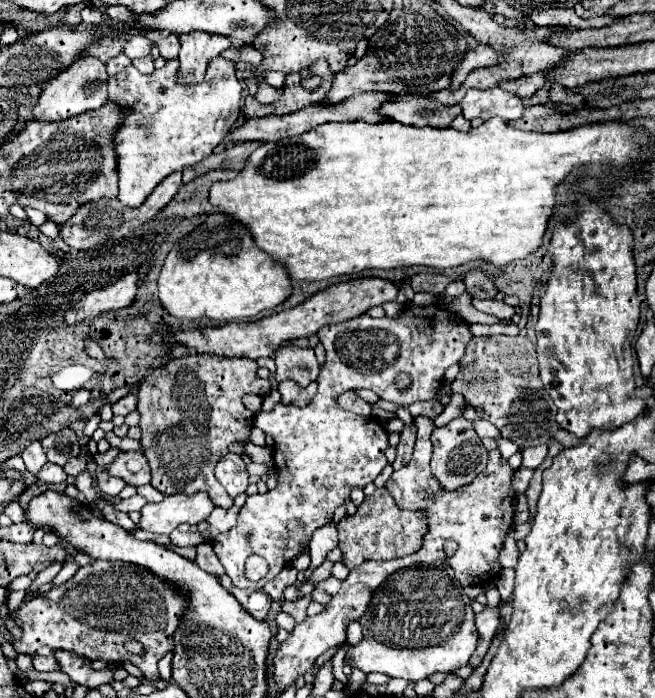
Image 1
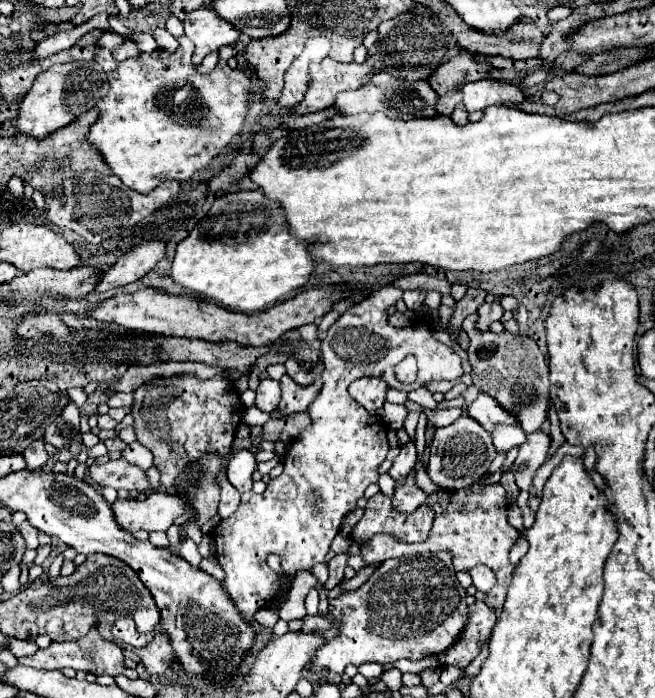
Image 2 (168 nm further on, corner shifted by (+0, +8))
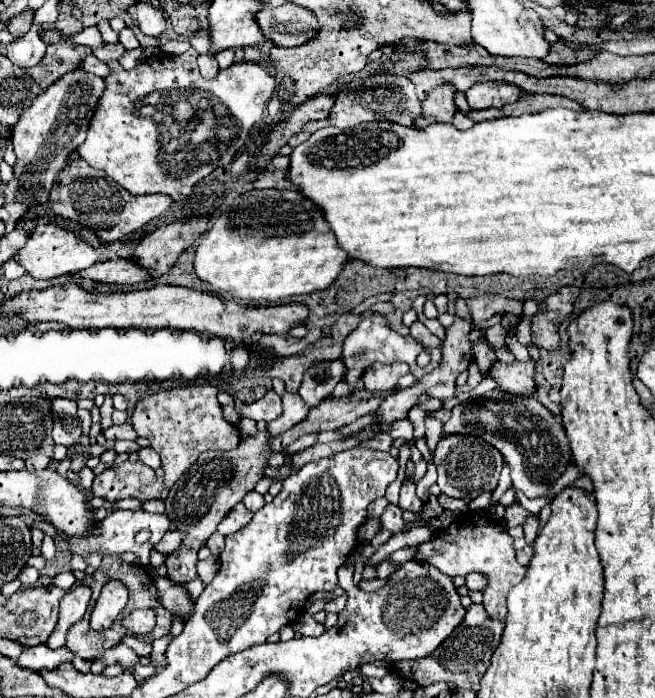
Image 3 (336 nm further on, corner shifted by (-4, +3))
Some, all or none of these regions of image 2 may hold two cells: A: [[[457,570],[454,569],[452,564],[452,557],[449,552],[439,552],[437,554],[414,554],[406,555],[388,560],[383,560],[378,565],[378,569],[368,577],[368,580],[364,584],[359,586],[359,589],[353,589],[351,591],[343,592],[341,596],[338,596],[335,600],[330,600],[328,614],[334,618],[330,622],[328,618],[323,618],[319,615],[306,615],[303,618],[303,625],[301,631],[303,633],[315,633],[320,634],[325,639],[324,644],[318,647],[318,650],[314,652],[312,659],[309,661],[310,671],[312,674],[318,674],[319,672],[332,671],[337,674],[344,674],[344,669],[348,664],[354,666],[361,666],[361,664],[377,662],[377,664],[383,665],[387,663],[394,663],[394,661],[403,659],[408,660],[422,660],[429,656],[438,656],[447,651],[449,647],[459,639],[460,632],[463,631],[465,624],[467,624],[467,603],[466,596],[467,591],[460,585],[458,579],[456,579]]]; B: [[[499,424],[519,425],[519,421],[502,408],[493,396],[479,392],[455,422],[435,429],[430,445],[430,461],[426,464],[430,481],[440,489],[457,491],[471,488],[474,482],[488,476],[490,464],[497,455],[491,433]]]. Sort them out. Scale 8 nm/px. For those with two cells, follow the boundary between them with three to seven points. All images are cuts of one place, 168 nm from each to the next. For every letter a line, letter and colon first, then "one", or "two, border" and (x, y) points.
A: one
B: two, border (463, 414), (472, 418), (490, 433)

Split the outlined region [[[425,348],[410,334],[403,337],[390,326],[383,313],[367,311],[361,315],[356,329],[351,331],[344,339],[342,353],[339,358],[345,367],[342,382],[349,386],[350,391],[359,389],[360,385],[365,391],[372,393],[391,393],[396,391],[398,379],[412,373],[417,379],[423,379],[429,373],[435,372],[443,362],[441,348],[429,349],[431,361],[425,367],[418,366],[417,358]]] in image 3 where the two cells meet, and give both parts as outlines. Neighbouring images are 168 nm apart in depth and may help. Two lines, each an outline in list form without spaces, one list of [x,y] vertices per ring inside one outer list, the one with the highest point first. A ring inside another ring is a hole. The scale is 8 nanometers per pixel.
[[[372,310],[367,311],[367,313],[361,315],[356,329],[351,331],[346,339],[344,339],[342,353],[339,358],[339,361],[345,367],[344,378],[341,381],[349,386],[350,391],[357,390],[361,385],[361,377],[369,366],[372,366],[372,364],[391,365],[397,362],[408,364],[409,372],[415,378],[423,379],[429,373],[435,372],[435,369],[439,369],[440,364],[443,362],[441,348],[434,348],[429,349],[430,363],[425,367],[418,366],[416,364],[416,357],[424,349],[423,345],[414,339],[414,337],[411,337],[410,334],[403,337],[403,335],[391,329],[383,313]]]
[[[403,362],[396,364],[372,364],[361,377],[361,387],[372,393],[391,393],[396,391],[398,379],[409,373],[409,365]]]

